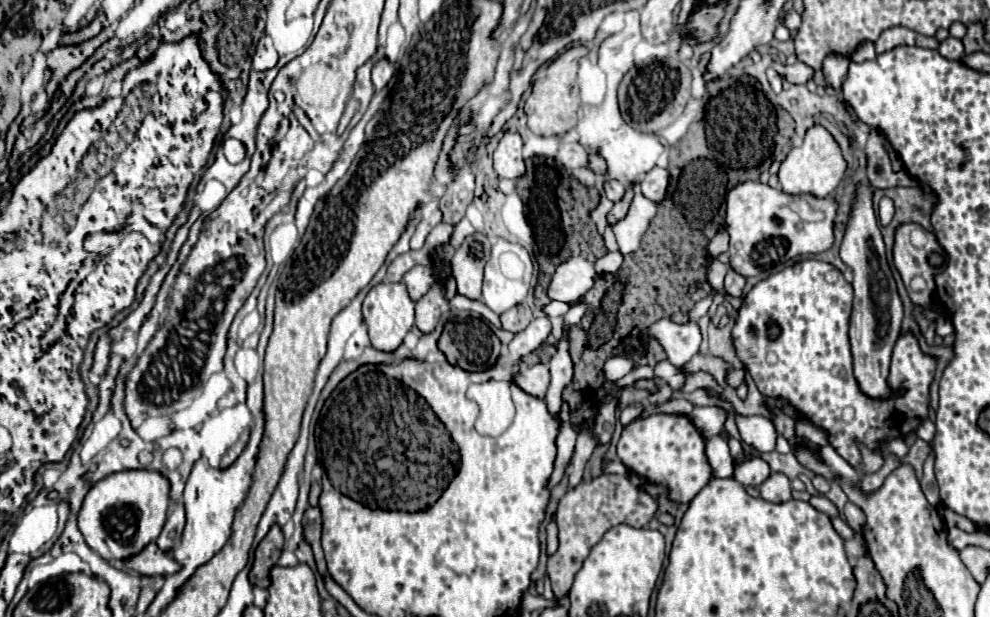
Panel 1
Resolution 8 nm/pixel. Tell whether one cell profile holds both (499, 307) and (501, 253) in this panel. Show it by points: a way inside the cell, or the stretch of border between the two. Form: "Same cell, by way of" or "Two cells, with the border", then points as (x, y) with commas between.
Same cell, by way of (500, 278)

